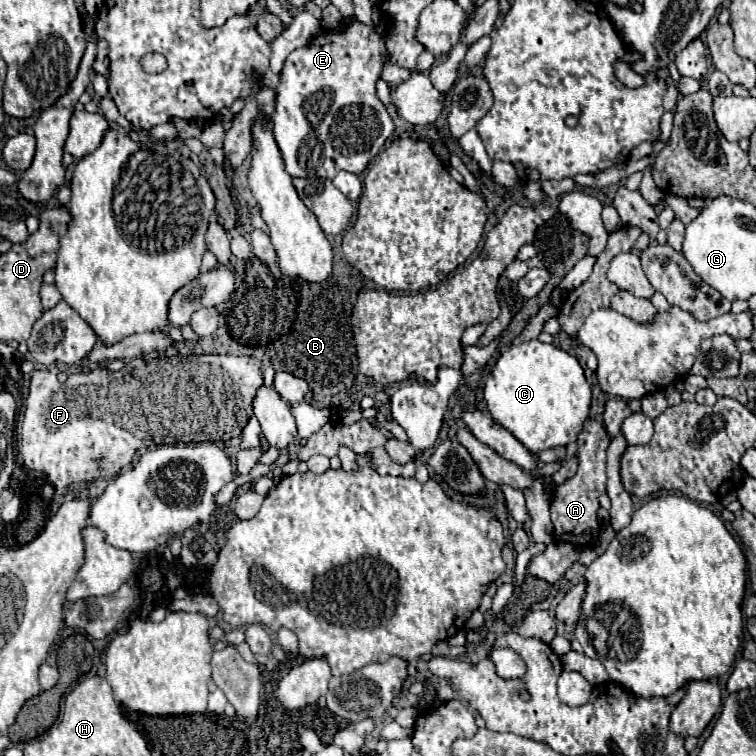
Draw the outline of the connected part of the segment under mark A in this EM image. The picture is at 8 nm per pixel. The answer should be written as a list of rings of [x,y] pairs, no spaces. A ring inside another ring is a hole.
[[[588,419],[584,423],[582,433],[578,435],[578,445],[578,471],[570,481],[556,487],[550,513],[556,537],[560,541],[568,541],[574,545],[590,545],[596,541],[600,529],[596,511],[598,497],[606,491],[606,449],[610,445],[610,437],[602,423]]]

